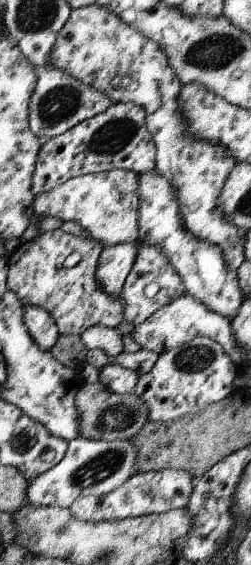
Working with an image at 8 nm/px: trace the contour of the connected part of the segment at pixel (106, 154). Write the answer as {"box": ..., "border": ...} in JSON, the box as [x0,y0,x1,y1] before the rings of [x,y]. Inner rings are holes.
{"box":[31,102,155,196],"border":[[[134,102],[112,103],[102,113],[81,121],[52,139],[44,139],[38,152],[31,192],[36,196],[73,177],[122,168],[139,174],[155,169],[155,141],[145,122],[146,112]]]}

